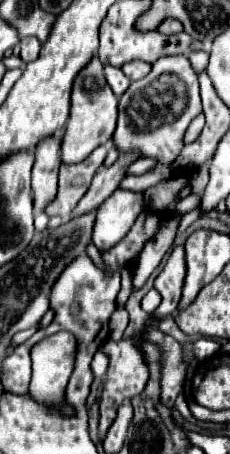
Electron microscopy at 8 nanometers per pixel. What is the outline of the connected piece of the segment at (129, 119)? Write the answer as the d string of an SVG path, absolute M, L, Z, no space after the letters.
M184 55L162 57L152 63L152 71L132 83L120 97L118 127L112 143L120 153L138 151L142 157L158 159L158 165L172 165L184 147L184 133L192 119L202 113L198 77Z

